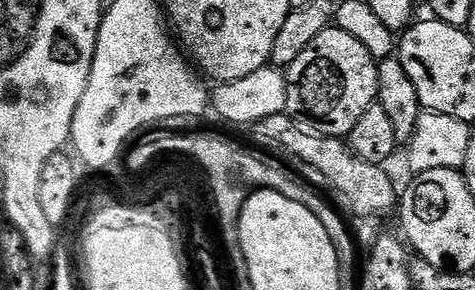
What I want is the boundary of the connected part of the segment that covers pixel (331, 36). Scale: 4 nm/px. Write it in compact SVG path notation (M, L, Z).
M330 26L295 58L295 62L287 69L287 106L285 112L294 120L300 122L308 131L319 136L348 137L349 132L363 118L363 114L374 104L377 99L377 66L371 54L367 54L364 46L351 34L339 30L336 26Z

